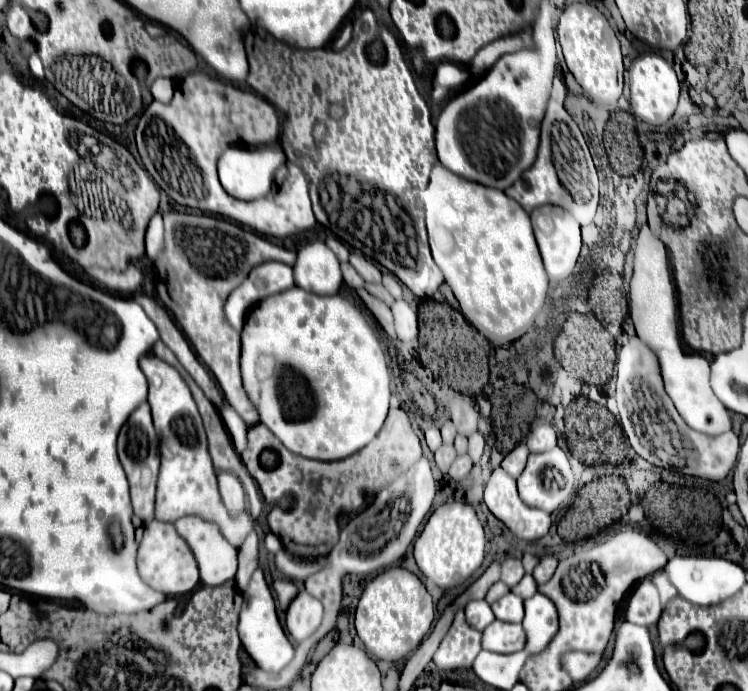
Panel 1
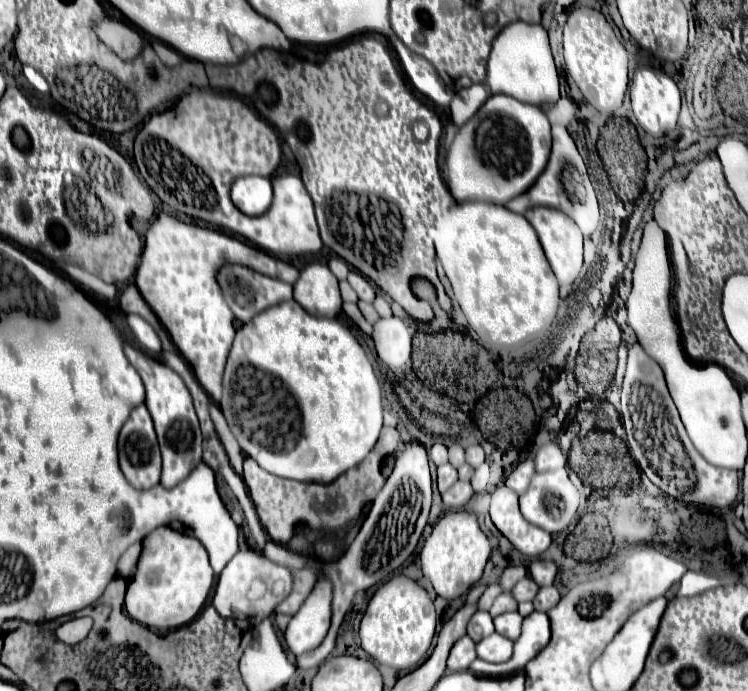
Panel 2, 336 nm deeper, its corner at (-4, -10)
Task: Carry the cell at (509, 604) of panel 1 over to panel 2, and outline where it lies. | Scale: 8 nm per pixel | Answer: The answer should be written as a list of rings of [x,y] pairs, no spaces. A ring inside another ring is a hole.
[[[506,612],[494,618],[494,626],[498,634],[504,634],[510,640],[516,640],[520,636],[522,628],[522,616],[518,612]]]

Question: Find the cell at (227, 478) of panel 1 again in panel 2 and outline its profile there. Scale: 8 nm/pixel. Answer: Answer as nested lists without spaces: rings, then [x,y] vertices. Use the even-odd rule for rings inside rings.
[[[242,544],[222,570],[212,604],[224,618],[262,620],[274,612],[274,608],[288,596],[288,592],[292,592],[292,572],[286,566],[280,566],[250,546]]]

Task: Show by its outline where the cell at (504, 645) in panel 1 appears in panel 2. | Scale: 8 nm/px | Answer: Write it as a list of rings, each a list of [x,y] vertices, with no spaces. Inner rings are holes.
[[[494,632],[492,636],[488,636],[476,644],[476,652],[478,652],[478,658],[482,658],[486,662],[508,662],[512,656],[512,646],[514,646],[512,640]]]

